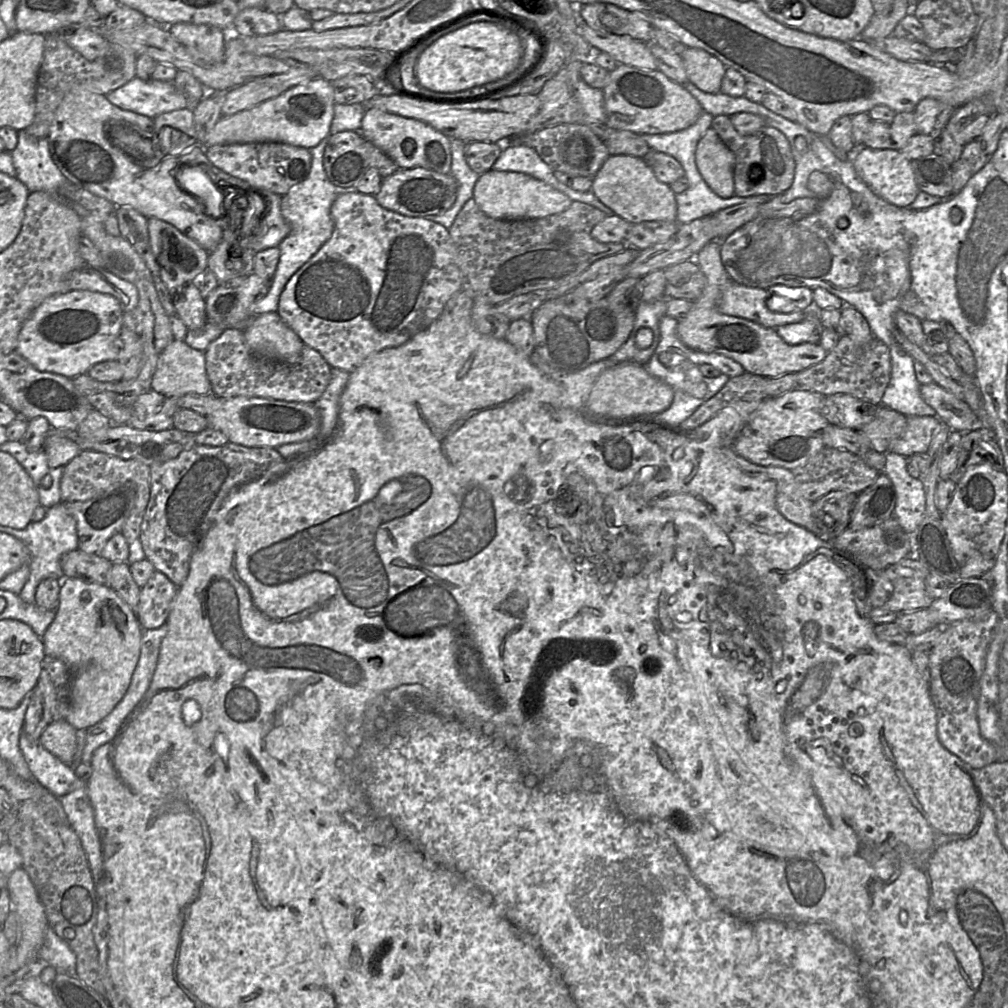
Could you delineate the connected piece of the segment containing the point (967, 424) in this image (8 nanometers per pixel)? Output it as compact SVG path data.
M938 384L921 385L920 394L935 409L938 419L951 430L964 433L981 428L981 421L970 406Z

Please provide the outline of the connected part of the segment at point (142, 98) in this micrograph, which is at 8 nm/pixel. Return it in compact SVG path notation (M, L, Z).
M132 80L105 95L118 108L151 119L174 110L189 108L186 98L175 88L173 81Z

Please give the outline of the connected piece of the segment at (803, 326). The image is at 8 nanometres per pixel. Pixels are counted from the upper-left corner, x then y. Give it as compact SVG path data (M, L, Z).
M815 308L805 312L805 318L798 323L786 324L776 328L777 334L790 345L818 343L823 327Z

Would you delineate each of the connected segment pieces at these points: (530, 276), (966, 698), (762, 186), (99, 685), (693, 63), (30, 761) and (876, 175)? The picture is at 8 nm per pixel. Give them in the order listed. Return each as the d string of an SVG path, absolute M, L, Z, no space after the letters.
M473 198L469 199L448 229L451 237L451 255L462 276L461 290L474 302L498 305L522 294L563 285L594 262L626 249L624 243L601 243L592 237L592 229L606 216L604 212L589 204L573 201L567 210L544 218L495 219L482 212Z
M990 610L985 616L979 618L979 619L970 619L970 620L960 620L956 622L949 623L947 625L936 625L936 626L943 626L942 633L940 637L938 638L936 644L934 647L929 651L929 659L930 659L930 695L931 699L933 701L933 704L936 709L936 715L937 715L937 736L941 744L952 754L959 757L963 762L965 762L970 768L972 769L979 769L986 765L989 765L991 763L999 761L999 755L994 747L993 744L991 744L989 741L984 739L980 733L979 729L979 723L977 718L977 701L979 696L979 681L983 674L984 667L985 667L985 661L986 661L986 655L987 650L989 647L989 644L991 642L993 632L995 629L995 626L997 624L998 615L995 611Z
M727 115L715 116L711 128L717 132L735 156L734 195L739 197L777 196L791 187L794 179L795 160L788 139L778 129L764 126L750 135L742 136L734 128Z
M64 578L53 622L42 637L44 653L63 661L71 671L70 704L66 720L75 729L87 729L105 718L121 701L140 655L142 627L133 610L107 585Z
M686 48L680 55L688 80L706 93L718 93L726 66L715 56L699 48Z
M22 732L19 746L36 781L56 797L86 787L86 782L76 776L74 769L46 750L39 739Z
M861 147L852 157L854 169L859 178L879 197L899 208L909 207L920 190L917 186L911 161L900 151Z

